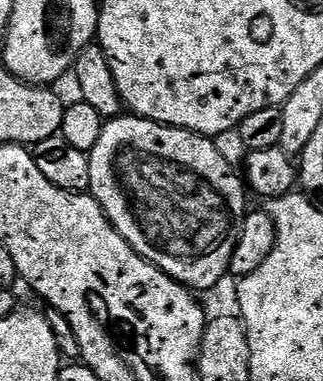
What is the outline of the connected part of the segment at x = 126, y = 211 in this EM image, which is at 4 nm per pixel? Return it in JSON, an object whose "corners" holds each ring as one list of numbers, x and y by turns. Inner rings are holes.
{"corners":[[119,116,109,119,103,125,100,140,96,140,96,148,92,148,88,153,90,156,88,193,96,199,100,208,104,208,104,212,116,228,116,232,120,232,120,236,124,236,124,240,128,240,128,244,137,254,144,256,152,265,161,268,170,278,175,278,177,282,181,282,183,286,194,292,210,290,222,277,225,279,229,275,232,252,236,248,236,240,240,236,242,221,246,219,248,213,248,205,246,206,248,190,239,171,231,166,228,160,224,160,224,156,220,156,220,152,216,152,213,141,207,135,193,134,190,130,177,130,175,126,162,126,159,122,153,122,147,118]]}

